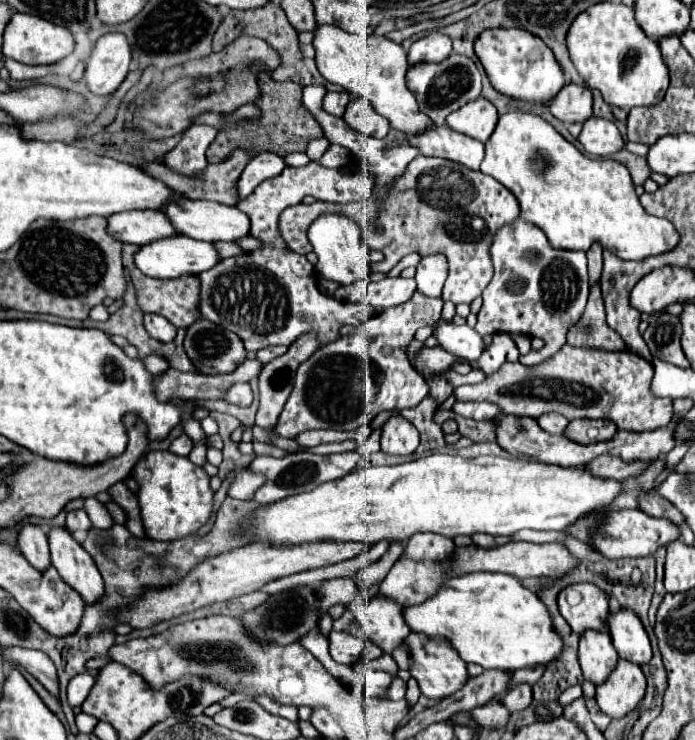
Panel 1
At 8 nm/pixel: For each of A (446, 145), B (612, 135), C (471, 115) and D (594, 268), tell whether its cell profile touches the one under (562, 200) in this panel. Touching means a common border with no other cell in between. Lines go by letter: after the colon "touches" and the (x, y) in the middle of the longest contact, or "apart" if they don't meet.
A: touches (483, 156)
B: touches (596, 156)
C: touches (493, 130)
D: touches (596, 243)

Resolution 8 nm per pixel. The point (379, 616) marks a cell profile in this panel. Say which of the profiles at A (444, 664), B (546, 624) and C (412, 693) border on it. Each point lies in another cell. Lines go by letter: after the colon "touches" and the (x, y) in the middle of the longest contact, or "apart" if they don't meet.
A: touches (405, 637)
B: touches (405, 620)
C: apart

